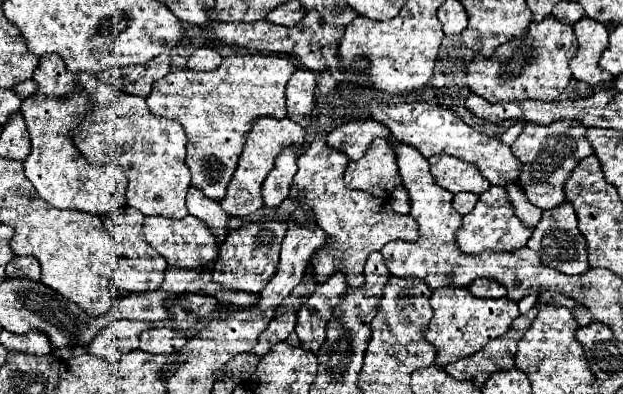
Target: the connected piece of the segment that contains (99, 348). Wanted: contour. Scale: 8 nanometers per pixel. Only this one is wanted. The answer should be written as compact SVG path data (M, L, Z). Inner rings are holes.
M115 321L101 329L99 335L87 345L87 353L101 355L107 363L119 363L123 353L139 349L139 335L143 329L153 329L149 323L135 321Z

